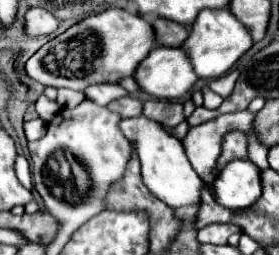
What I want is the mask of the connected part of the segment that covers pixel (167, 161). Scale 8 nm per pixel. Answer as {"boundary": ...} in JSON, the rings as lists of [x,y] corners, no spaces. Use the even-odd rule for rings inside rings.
{"boundary":[[[145,116],[139,118],[125,118],[119,122],[119,130],[125,134],[127,140],[135,142],[139,160],[141,160],[141,174],[143,184],[153,192],[155,198],[165,202],[169,208],[181,208],[201,202],[201,192],[205,182],[189,164],[189,158],[183,150],[183,142],[161,128],[161,124],[147,120]]]}

